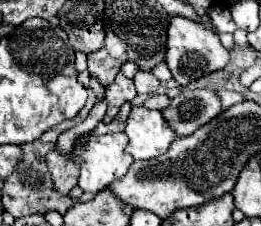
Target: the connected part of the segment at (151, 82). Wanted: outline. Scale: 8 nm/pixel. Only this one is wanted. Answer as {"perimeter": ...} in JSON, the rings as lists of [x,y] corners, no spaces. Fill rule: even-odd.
{"perimeter":[[[138,71],[138,73],[134,75],[134,85],[136,85],[136,91],[138,91],[140,95],[154,95],[156,89],[158,89],[158,85],[160,85],[160,81],[158,81],[152,73]]]}

